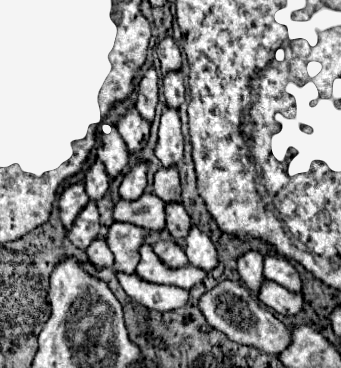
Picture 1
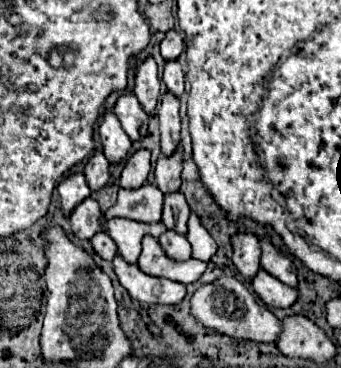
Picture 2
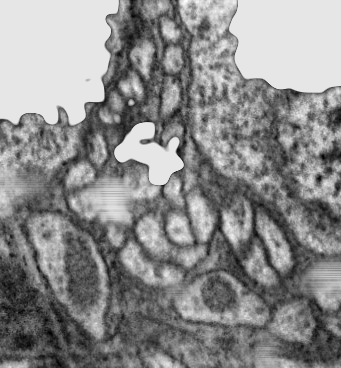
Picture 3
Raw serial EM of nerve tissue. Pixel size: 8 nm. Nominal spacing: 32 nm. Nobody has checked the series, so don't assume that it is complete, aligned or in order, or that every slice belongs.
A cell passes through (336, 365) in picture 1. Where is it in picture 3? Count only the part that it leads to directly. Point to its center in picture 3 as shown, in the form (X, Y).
(294, 320)

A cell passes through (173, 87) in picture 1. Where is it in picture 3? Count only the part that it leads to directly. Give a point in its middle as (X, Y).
(173, 58)

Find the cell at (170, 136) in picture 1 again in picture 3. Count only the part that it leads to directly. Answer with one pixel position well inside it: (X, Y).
(171, 98)

